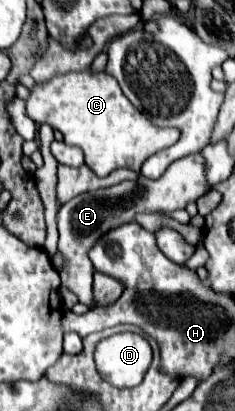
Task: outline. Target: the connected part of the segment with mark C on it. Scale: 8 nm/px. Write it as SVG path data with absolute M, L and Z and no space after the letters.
M86 68L86 72L66 72L60 76L54 76L46 82L36 82L30 88L30 96L26 100L26 112L36 124L50 124L54 130L60 130L64 134L64 142L70 146L78 146L84 152L86 166L92 168L96 176L108 176L110 172L118 168L128 168L134 172L140 172L140 166L146 158L156 154L158 150L172 146L178 140L176 128L158 128L148 118L144 118L124 96L116 80L108 76L106 72L96 72L92 68Z

